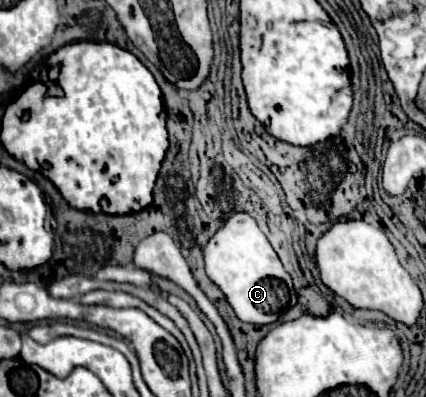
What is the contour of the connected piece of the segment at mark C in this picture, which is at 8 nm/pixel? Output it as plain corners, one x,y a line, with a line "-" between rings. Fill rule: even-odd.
248,213
232,215
222,229
204,247
206,273
212,283
226,295
240,321
252,325
276,323
294,303
292,277
282,267
276,251

